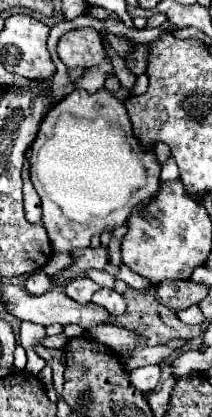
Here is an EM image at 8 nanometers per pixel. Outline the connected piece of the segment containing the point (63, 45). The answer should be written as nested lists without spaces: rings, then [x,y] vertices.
[[[92,27],[72,29],[64,33],[58,41],[58,55],[68,69],[96,67],[108,57],[100,33]]]

